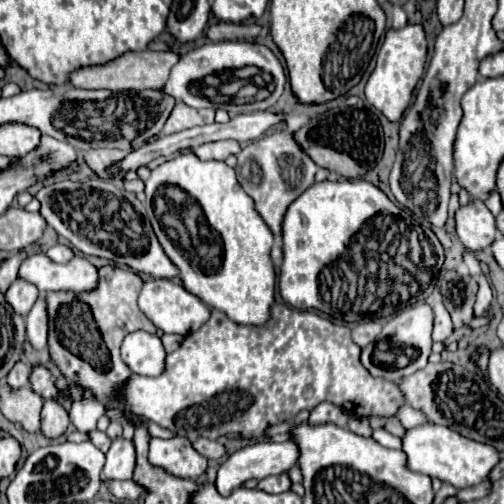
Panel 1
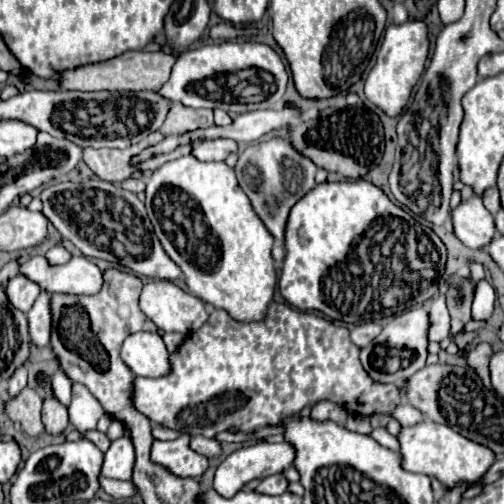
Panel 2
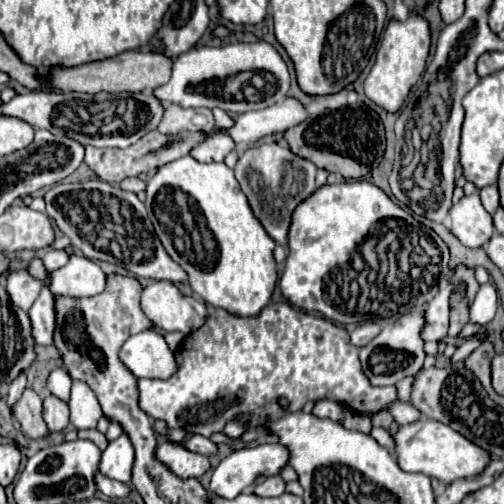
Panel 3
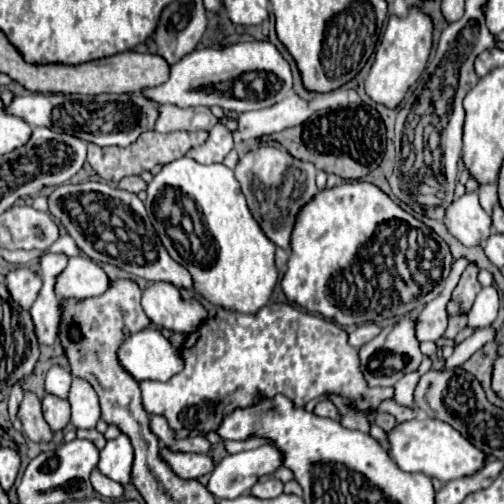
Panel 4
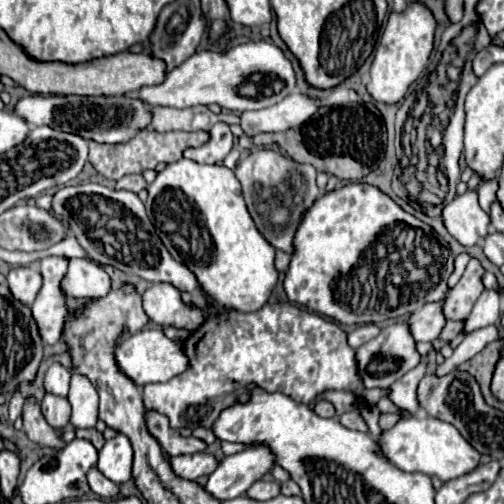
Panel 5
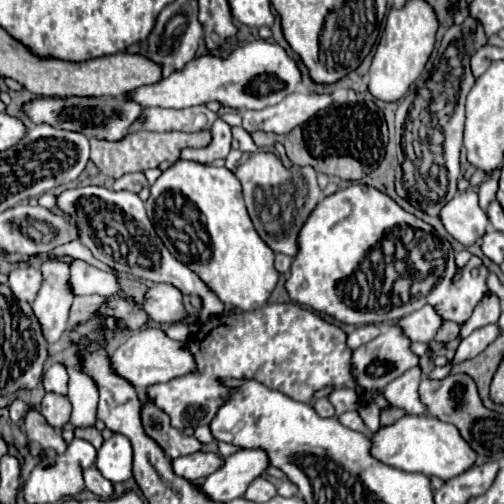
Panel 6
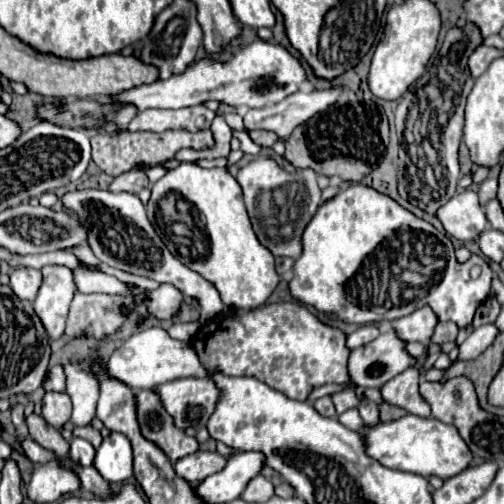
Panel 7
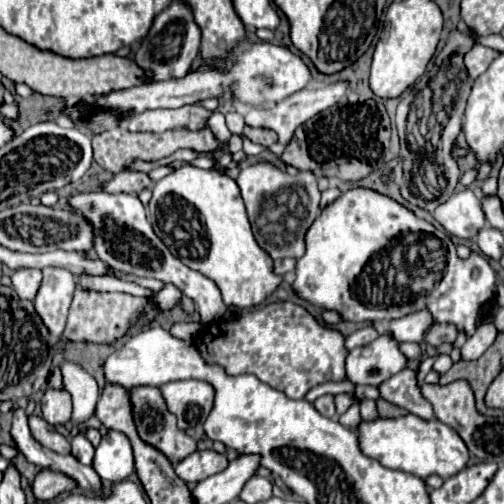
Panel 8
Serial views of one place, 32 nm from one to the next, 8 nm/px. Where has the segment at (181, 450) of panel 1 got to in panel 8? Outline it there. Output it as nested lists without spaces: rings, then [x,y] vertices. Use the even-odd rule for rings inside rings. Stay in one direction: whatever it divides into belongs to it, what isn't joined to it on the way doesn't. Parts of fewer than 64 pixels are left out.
[[[204,450],[204,452],[190,454],[174,470],[184,482],[196,484],[212,474],[222,472],[226,466],[228,466],[228,458],[224,454],[218,454],[214,450]]]

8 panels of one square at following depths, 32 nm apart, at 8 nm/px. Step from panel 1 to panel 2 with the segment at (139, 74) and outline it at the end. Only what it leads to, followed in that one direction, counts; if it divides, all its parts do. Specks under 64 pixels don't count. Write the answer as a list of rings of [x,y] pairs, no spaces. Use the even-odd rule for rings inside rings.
[[[124,52],[124,54],[110,58],[106,62],[96,62],[96,64],[78,66],[74,70],[66,70],[66,72],[62,72],[58,84],[64,90],[80,90],[80,92],[158,90],[162,84],[168,82],[174,62],[176,62],[174,56],[166,54],[166,52]]]

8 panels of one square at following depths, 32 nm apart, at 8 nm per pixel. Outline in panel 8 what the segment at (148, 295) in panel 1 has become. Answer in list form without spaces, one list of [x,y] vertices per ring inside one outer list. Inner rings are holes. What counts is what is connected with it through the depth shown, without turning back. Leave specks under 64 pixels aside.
[[[168,284],[160,292],[156,292],[156,296],[152,298],[152,302],[156,302],[164,310],[170,310],[170,308],[174,308],[178,304],[180,296],[182,296],[182,292],[174,284]]]

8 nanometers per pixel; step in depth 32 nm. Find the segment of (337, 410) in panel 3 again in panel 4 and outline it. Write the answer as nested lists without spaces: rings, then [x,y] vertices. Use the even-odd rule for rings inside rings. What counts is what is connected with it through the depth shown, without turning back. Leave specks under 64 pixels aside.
[[[320,400],[314,408],[314,414],[316,416],[326,416],[326,418],[338,418],[338,412],[336,412],[336,406],[330,402],[330,400]]]

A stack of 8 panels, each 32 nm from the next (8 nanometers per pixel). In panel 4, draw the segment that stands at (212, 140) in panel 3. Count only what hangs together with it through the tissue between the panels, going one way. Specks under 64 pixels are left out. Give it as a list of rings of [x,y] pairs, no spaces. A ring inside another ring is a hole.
[[[216,124],[210,130],[210,138],[202,146],[190,148],[186,156],[200,164],[214,164],[214,162],[222,162],[226,154],[232,150],[232,146],[234,146],[232,132],[224,124]]]

